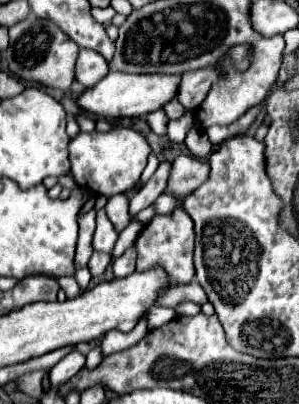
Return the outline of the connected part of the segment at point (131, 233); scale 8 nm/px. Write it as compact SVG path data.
M133 219L133 221L127 225L127 229L125 229L123 233L119 233L119 239L117 239L117 243L115 243L115 249L113 249L111 257L117 259L121 253L125 253L125 249L129 249L129 247L137 241L137 237L139 237L139 233L141 233L143 227L145 227L145 225L143 225L141 221L135 221L135 219Z

